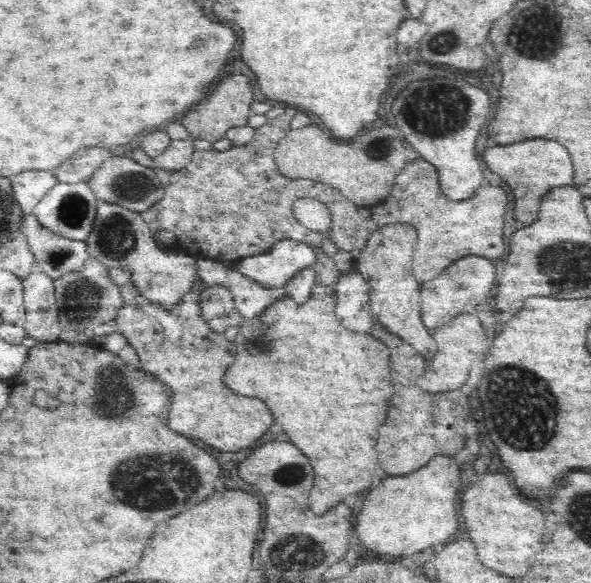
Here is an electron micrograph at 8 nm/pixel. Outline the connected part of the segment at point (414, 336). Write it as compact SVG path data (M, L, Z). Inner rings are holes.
M396 222L381 227L370 234L364 249L361 249L357 269L370 284L371 313L390 333L412 345L430 361L437 352L437 345L420 319L420 285L412 271L417 237L416 228L411 223Z

